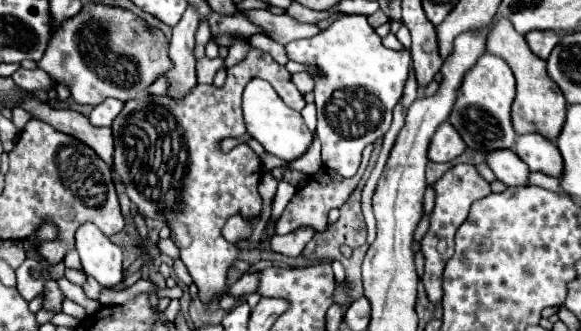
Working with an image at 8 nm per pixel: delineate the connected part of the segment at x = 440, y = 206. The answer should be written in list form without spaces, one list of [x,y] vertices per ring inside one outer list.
[[[457,164],[451,170],[447,170],[437,182],[435,182],[435,208],[429,216],[429,230],[421,240],[421,254],[425,256],[425,274],[423,274],[423,284],[427,290],[427,296],[431,302],[439,302],[443,296],[441,288],[441,274],[445,268],[445,262],[453,254],[453,238],[461,222],[467,218],[469,208],[475,200],[485,198],[491,194],[491,186],[487,180],[479,176],[473,164]]]

